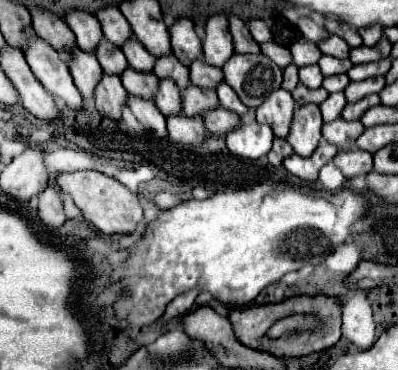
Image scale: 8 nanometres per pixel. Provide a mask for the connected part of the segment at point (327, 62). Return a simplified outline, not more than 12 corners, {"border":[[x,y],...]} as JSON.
{"border":[[322,56],[318,66],[324,76],[348,72],[352,62],[334,56]]}

